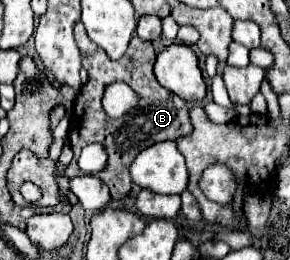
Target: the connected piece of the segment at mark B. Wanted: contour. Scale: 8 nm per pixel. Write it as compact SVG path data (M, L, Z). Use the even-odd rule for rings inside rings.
M80 21L74 27L74 37L76 37L76 45L78 45L78 49L82 53L82 67L88 69L90 79L88 79L86 85L82 85L82 89L78 91L76 103L74 103L76 119L70 121L70 145L72 145L72 151L74 151L74 159L66 167L64 175L68 175L68 177L82 175L84 171L80 171L80 167L78 167L78 157L80 157L82 147L90 145L90 143L100 143L100 145L104 145L104 149L108 153L108 163L106 163L106 167L102 171L98 171L98 177L110 187L110 195L114 199L124 199L130 193L130 187L132 187L130 169L128 169L130 161L142 149L150 147L152 143L166 141L166 139L176 141L178 137L184 137L184 135L188 135L192 131L190 117L188 117L188 105L180 97L174 97L168 89L164 89L156 81L156 77L152 73L152 65L154 65L154 59L156 59L152 43L142 41L138 35L134 35L130 45L128 45L128 51L124 53L124 57L118 59L118 61L112 61L104 53L104 49L100 49L96 43L92 43L88 39L88 35L84 31L84 25ZM114 81L128 83L140 95L136 115L132 115L128 119L112 121L104 113L100 99L102 99L104 87L114 83Z

